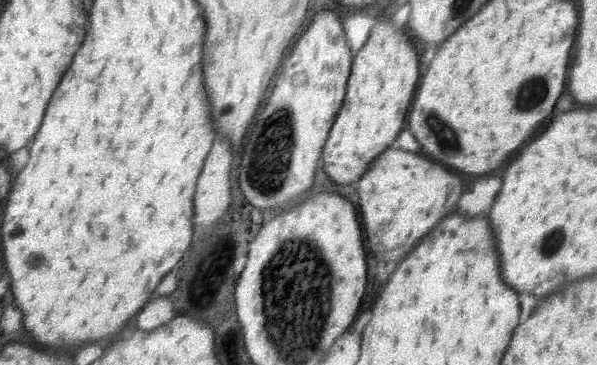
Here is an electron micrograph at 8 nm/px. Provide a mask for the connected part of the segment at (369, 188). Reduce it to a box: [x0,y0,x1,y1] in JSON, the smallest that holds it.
[356,147,464,262]

